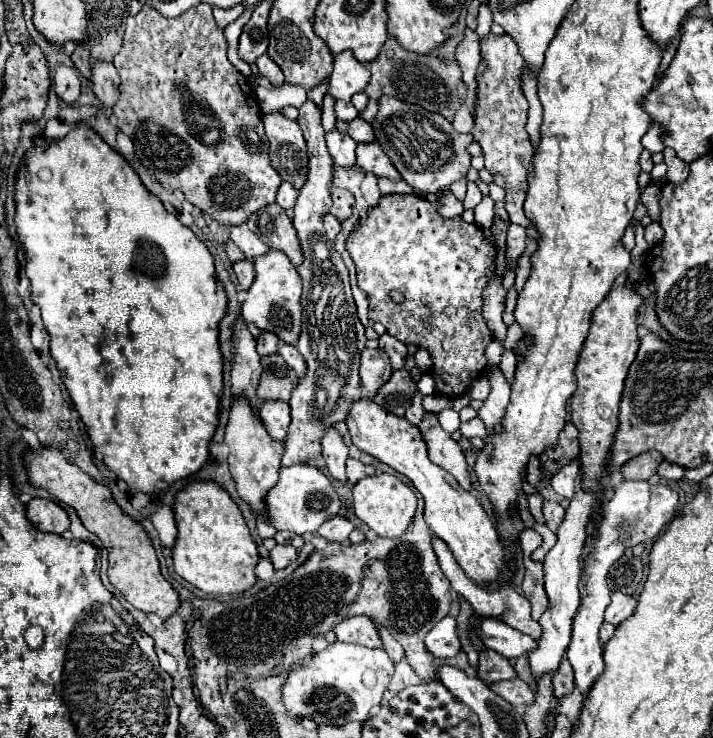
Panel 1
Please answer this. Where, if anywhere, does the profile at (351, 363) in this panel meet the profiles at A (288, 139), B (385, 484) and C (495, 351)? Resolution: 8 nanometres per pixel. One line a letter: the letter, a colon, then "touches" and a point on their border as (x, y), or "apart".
A: touches (306, 153)
B: apart
C: apart

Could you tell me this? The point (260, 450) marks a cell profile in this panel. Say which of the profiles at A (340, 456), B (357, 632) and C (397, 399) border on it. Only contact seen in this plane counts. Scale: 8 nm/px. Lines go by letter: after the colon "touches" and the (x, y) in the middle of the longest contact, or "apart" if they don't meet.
A: apart
B: apart
C: apart

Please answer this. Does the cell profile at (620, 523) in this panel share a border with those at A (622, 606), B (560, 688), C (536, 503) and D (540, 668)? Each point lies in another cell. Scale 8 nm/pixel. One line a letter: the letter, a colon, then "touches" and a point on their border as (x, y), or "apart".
A: touches (606, 607)
B: touches (572, 669)
C: apart
D: touches (580, 592)

